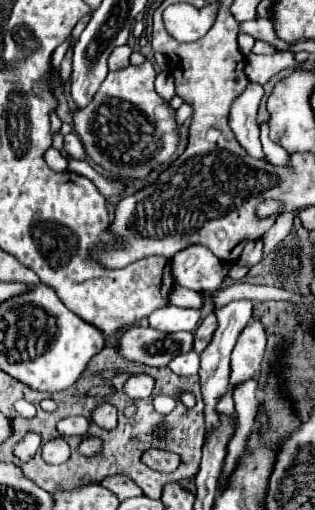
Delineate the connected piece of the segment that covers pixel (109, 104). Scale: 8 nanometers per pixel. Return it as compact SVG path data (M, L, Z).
M151 61L143 65L129 65L121 71L111 71L101 83L99 91L93 95L87 107L73 113L73 129L85 145L87 155L93 163L109 171L117 179L145 179L153 169L165 165L177 151L179 145L179 125L175 121L175 109L169 101L157 95L155 91L155 67Z

